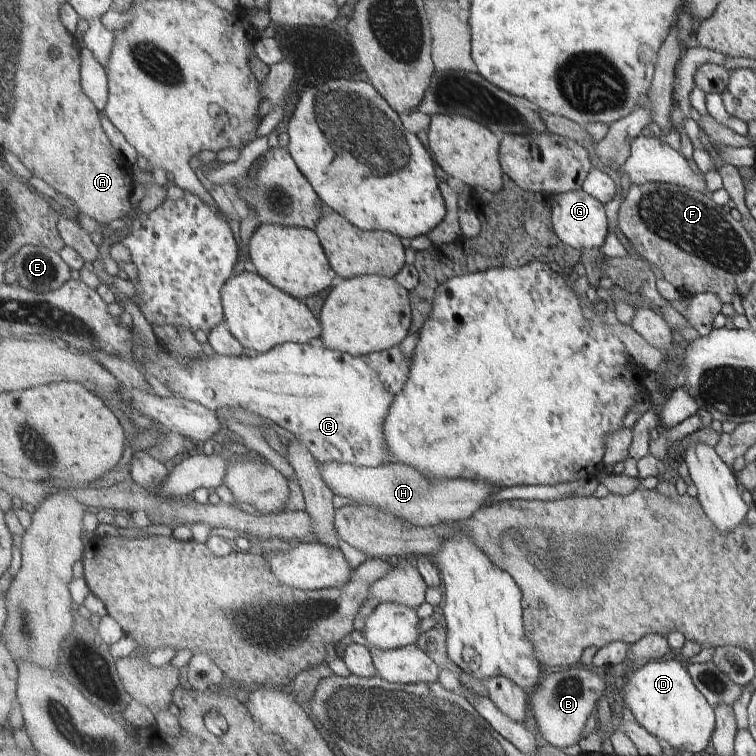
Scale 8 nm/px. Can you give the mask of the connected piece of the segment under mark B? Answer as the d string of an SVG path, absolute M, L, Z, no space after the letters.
M579 665L549 673L540 680L536 691L530 694L530 703L543 739L558 749L580 744L594 721L598 700L605 694L605 682L599 675L600 672L592 673Z

